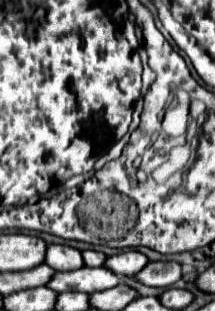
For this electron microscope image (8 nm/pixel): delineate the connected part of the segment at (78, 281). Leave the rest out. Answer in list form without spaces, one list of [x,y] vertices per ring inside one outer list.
[[[100,266],[100,268],[78,268],[72,272],[56,272],[56,276],[52,276],[52,280],[46,284],[48,288],[52,288],[54,292],[100,292],[100,290],[108,290],[112,286],[118,284],[116,274],[112,274],[108,268]]]

